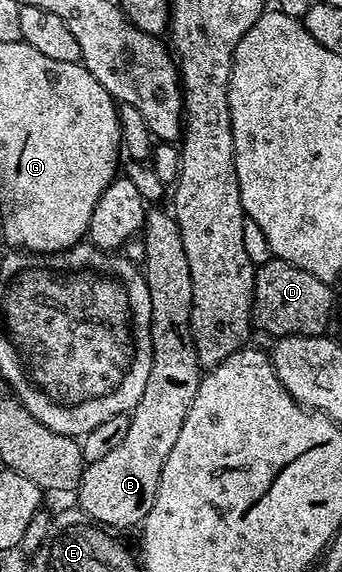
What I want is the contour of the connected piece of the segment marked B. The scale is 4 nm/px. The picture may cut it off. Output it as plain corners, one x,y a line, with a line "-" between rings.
149,209
145,213
145,263
143,270
147,281
147,293
151,293
151,377
147,377
147,389
143,389
143,397
139,397
139,405
129,415
127,433
120,445
115,445
107,457
99,457
99,461
88,464
82,473
81,483
75,492
76,502
82,511
89,514
94,523
102,524
110,529
125,529
144,524
151,505
155,505
155,497
159,489
159,477
163,473
163,465
167,465
167,457
175,446
179,433
183,430
183,421
187,421
187,409
191,409
191,401
195,401
195,393
201,384
203,368
193,340
191,329
191,305
193,304
193,286
191,285
191,265
187,261
187,249
183,249
183,237
176,219
168,210

